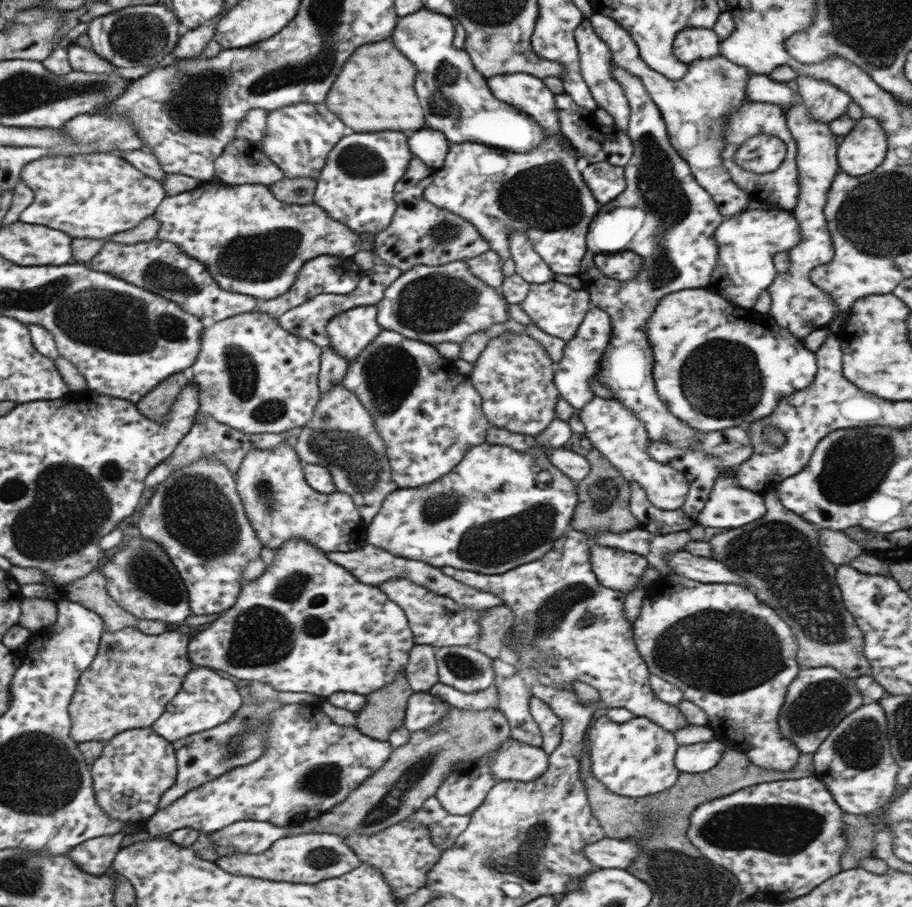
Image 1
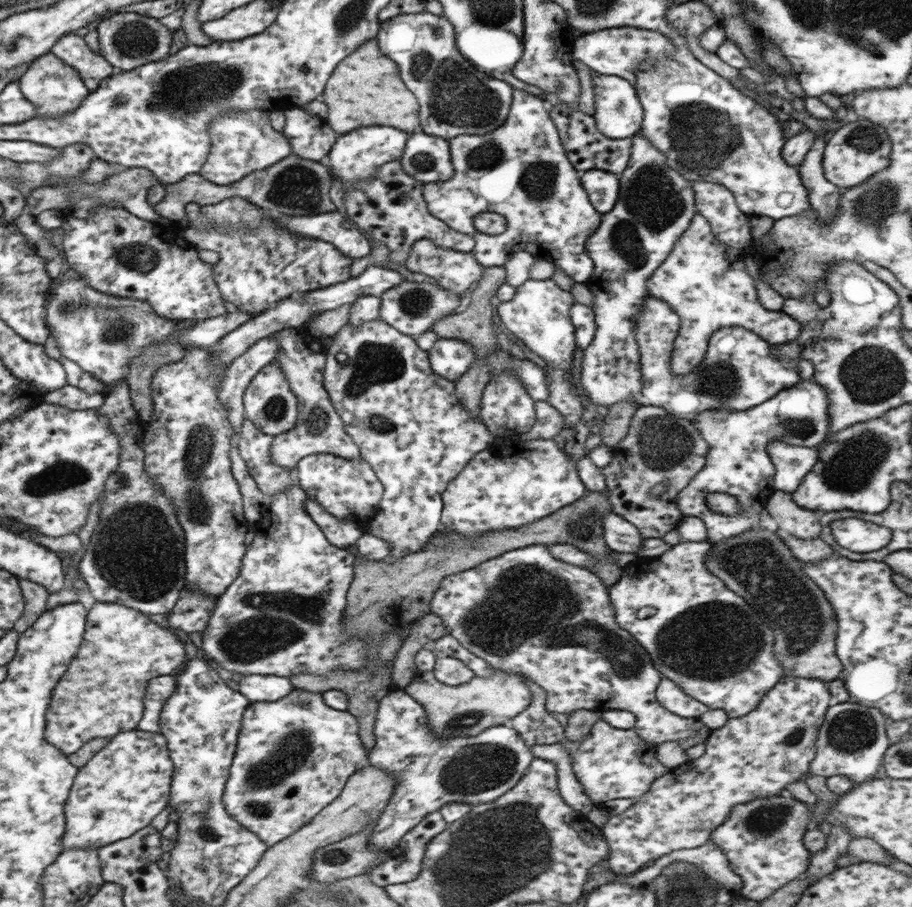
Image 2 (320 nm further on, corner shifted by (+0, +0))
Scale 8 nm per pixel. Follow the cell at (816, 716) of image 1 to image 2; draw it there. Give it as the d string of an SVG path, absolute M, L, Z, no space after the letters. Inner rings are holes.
M783 675L751 712L728 718L721 728L710 731L703 742L704 754L699 759L685 761L663 776L658 776L650 784L649 790L636 797L627 810L610 815L600 826L608 844L607 860L612 872L636 872L672 850L701 846L710 840L713 829L723 824L736 804L747 804L754 798L777 796L790 782L804 778L815 755L817 733L830 705L829 697L823 680Z

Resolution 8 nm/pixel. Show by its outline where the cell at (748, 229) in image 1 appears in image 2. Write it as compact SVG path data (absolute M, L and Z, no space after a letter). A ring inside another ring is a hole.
M695 213L672 250L649 276L646 294L666 302L679 319L668 362L675 376L691 372L704 360L710 334L721 327L741 326L773 345L782 345L798 337L800 324L797 321L791 321L780 310L766 310L757 301L754 282L742 264L746 253L748 249L736 253L717 240L709 223Z

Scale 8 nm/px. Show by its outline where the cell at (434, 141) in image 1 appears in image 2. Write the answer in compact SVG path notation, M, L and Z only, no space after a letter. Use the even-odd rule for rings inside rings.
M411 134L405 142L405 150L401 155L401 168L405 174L411 175L421 183L445 182L454 173L450 161L450 154L447 152L448 142L440 137L427 136L427 134Z

